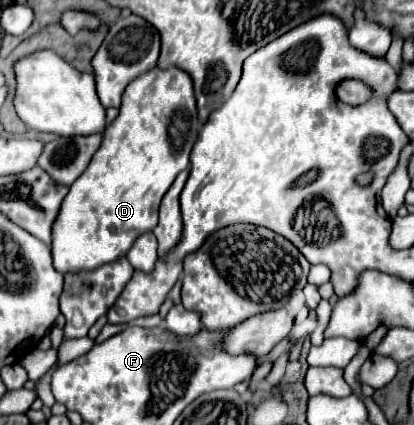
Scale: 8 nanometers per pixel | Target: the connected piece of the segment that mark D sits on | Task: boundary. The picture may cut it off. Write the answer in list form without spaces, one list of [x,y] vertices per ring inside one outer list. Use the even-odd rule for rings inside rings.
[[[154,68],[142,76],[138,76],[136,80],[132,80],[128,84],[128,88],[124,90],[124,96],[122,96],[122,106],[120,106],[120,114],[118,118],[104,130],[104,140],[102,140],[102,146],[100,150],[96,152],[96,156],[90,160],[88,168],[82,172],[82,176],[70,186],[70,192],[68,196],[64,198],[62,206],[60,206],[60,212],[56,216],[56,222],[54,222],[54,228],[52,228],[52,258],[54,258],[54,268],[60,272],[60,274],[76,274],[76,272],[88,272],[88,270],[94,270],[94,268],[100,268],[102,264],[110,264],[110,262],[116,262],[120,260],[122,256],[128,254],[128,248],[132,248],[134,240],[138,236],[142,236],[144,232],[150,232],[154,230],[154,226],[158,224],[158,206],[160,206],[160,200],[162,196],[168,192],[168,188],[172,186],[174,178],[178,176],[178,172],[182,172],[184,168],[190,166],[190,152],[192,152],[192,146],[196,142],[196,136],[198,136],[198,130],[200,130],[200,122],[198,122],[198,116],[196,116],[196,98],[194,98],[194,90],[192,90],[192,80],[186,72],[178,70],[178,68],[168,68],[168,70],[160,70],[160,68]]]

